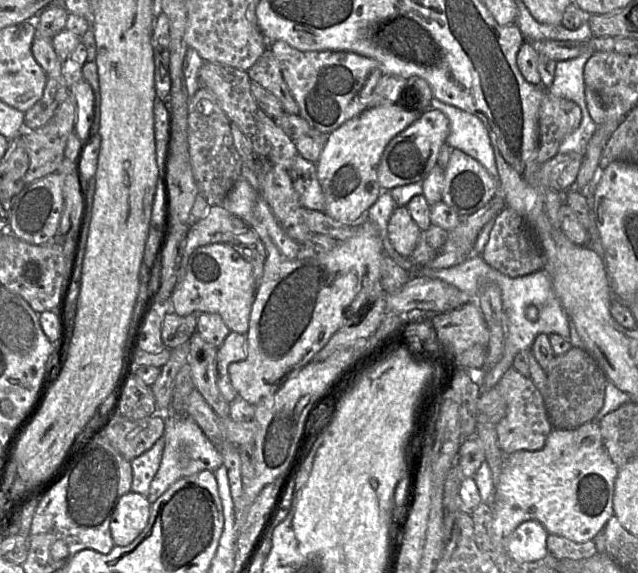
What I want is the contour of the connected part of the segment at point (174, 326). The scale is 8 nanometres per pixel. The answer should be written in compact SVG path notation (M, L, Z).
M173 311L165 314L161 337L163 344L168 349L174 349L188 342L195 332L197 332L197 316L195 314L179 316Z

